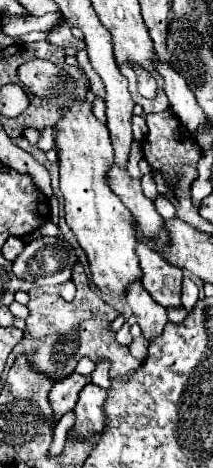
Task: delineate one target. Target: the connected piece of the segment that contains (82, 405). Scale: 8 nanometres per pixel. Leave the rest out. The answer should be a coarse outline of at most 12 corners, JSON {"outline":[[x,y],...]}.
{"outline":[[85,385],[75,405],[75,435],[105,427],[107,389]]}

